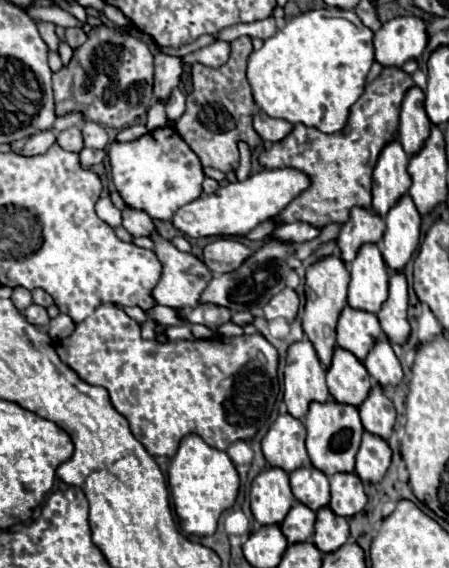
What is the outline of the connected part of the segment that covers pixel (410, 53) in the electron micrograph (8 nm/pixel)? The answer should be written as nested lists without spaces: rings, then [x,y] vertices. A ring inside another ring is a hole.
[[[416,16],[394,18],[386,22],[378,32],[374,32],[376,56],[374,60],[384,68],[400,68],[412,58],[420,58],[428,44],[426,24]]]

